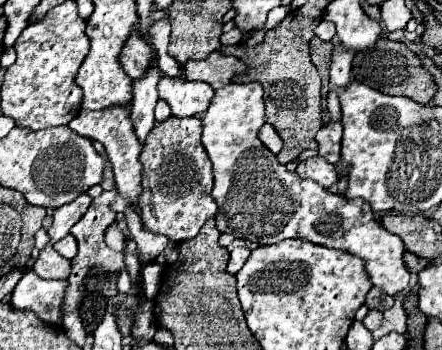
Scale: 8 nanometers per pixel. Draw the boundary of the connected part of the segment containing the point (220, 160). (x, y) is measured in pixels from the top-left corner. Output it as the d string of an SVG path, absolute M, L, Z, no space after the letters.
M228 83L216 91L210 101L208 111L202 117L202 145L214 165L214 189L212 197L218 205L216 227L220 233L232 233L238 239L254 241L258 245L274 245L288 237L298 237L304 241L312 241L322 247L342 249L356 257L360 257L366 265L366 273L374 287L382 289L386 295L394 297L402 289L408 287L410 273L404 263L404 241L400 241L394 233L386 231L376 219L368 203L362 199L348 199L336 193L326 191L314 181L300 179L294 171L280 165L274 153L264 147L258 139L258 131L264 125L264 101L262 101L262 87L260 83Z

